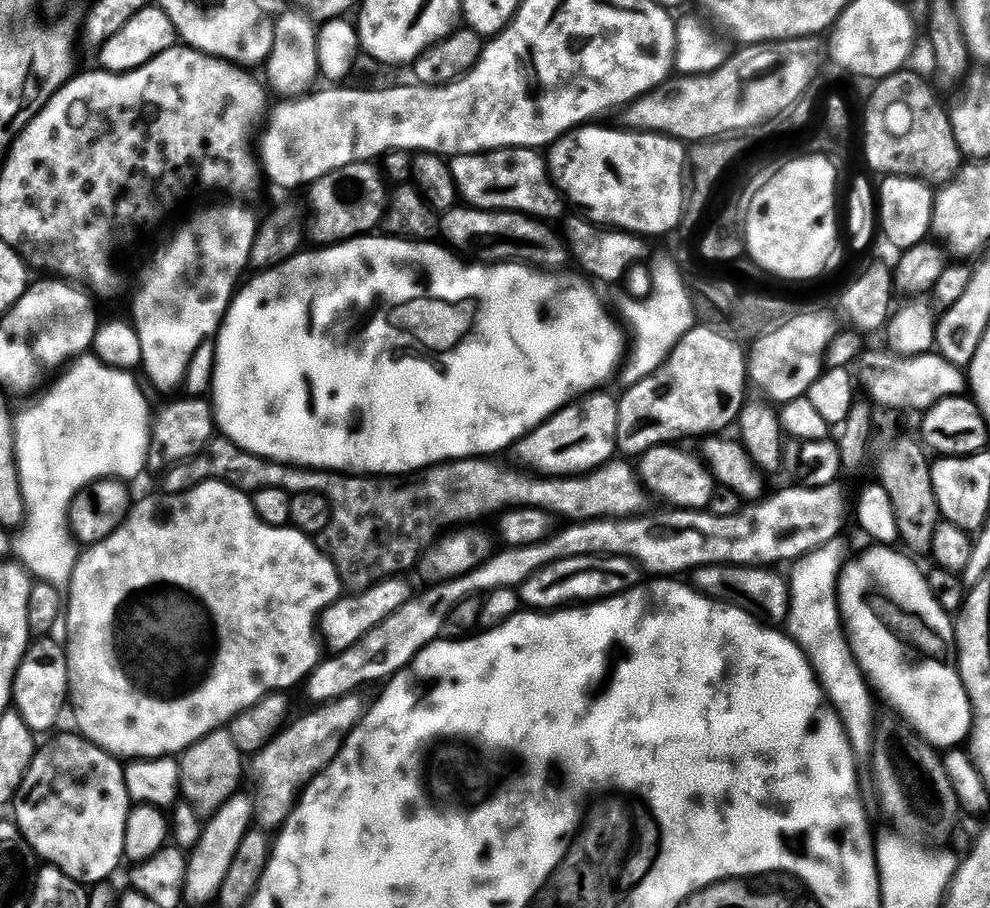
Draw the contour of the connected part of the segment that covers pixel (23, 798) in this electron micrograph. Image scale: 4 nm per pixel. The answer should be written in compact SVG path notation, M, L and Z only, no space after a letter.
M79 734L55 736L51 737L53 740L45 748L43 745L37 751L26 770L22 786L16 791L14 823L45 865L62 870L62 874L85 886L111 881L116 867L124 860L124 843L128 840L128 815L134 809L134 801L126 790L125 765Z

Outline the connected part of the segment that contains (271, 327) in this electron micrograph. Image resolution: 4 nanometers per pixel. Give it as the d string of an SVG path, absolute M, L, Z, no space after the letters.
M369 234L358 236L355 240L346 240L342 244L331 246L320 246L317 252L301 250L294 258L290 258L285 264L280 264L277 268L265 268L252 281L249 279L237 291L232 298L232 304L228 308L228 314L220 325L218 335L215 337L216 344L216 373L212 376L212 396L211 403L214 405L214 420L227 439L233 440L242 450L246 450L255 456L261 456L267 460L273 460L279 464L295 466L297 468L315 468L321 472L335 472L345 474L355 474L358 476L402 476L419 472L421 468L431 468L434 464L447 464L450 460L470 460L473 458L492 458L503 448L511 449L519 440L527 436L537 428L539 424L545 424L554 413L571 404L577 397L587 396L605 387L604 383L621 367L622 357L626 352L626 338L620 334L621 325L608 317L608 312L604 309L604 304L600 301L600 296L591 288L591 283L583 284L576 280L573 284L567 284L564 280L559 280L559 275L549 274L544 270L537 270L527 264L513 262L511 264L482 264L479 262L469 262L461 258L455 251L441 246L436 242L421 242L407 238L397 238L387 234Z

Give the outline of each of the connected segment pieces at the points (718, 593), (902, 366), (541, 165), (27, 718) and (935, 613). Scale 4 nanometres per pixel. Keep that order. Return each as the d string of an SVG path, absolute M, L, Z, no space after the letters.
M711 564L705 568L695 569L695 576L696 591L704 593L705 596L721 604L733 604L736 608L746 610L762 624L780 626L788 619L792 589L789 581L771 567Z
M890 350L884 352L867 351L860 360L858 378L868 390L869 399L875 405L896 410L928 411L939 401L952 396L961 396L967 389L965 373L954 367L944 356L931 352L926 355L901 356Z
M499 148L496 152L475 152L469 156L454 156L450 160L454 182L465 205L491 212L523 212L545 222L556 222L564 212L566 197L557 187L548 169L547 159L534 148Z
M36 638L31 641L16 671L16 681L12 684L12 698L15 711L30 726L33 733L51 733L64 703L69 703L68 654L63 643L56 638Z
M872 546L861 554L857 560L849 559L844 565L844 571L840 573L840 614L844 617L844 626L848 633L848 640L852 644L852 652L856 660L860 663L860 668L871 687L881 690L886 694L899 708L907 715L905 716L909 723L916 728L917 732L924 740L927 740L933 748L937 750L959 749L971 737L972 726L974 723L974 713L972 703L968 697L966 686L960 677L960 670L957 667L958 660L954 655L954 645L956 643L956 629L954 627L953 617L949 612L944 610L939 604L938 598L932 593L928 585L928 577L925 569L920 569L914 561L908 556L903 556L897 549L892 546Z

